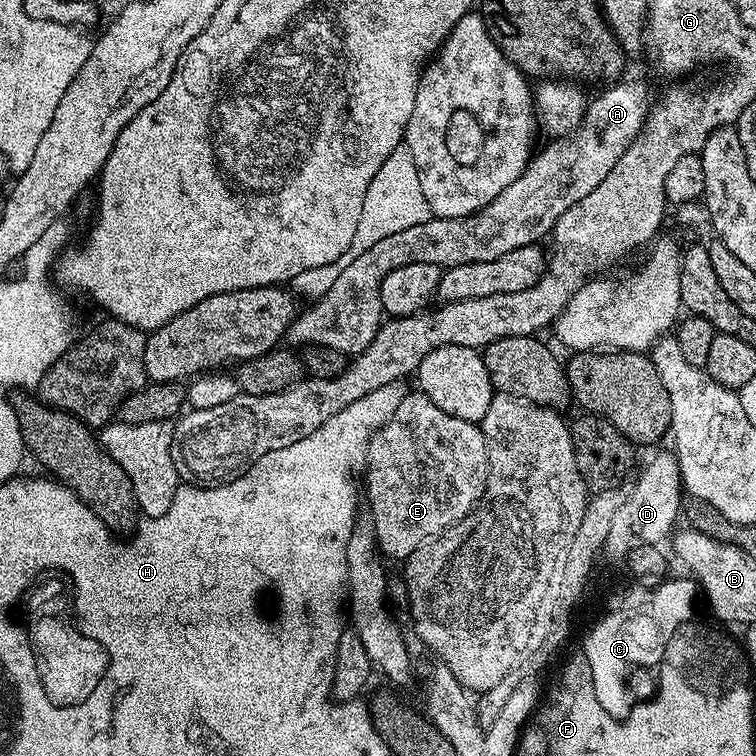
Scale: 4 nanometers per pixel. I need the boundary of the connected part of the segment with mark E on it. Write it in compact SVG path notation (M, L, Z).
M409 391L388 422L373 432L367 472L366 508L377 528L379 551L403 562L411 552L469 516L484 497L488 477L484 431L479 423L446 414L421 391Z

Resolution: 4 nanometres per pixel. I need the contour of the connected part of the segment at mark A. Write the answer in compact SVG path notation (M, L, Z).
M616 82L609 85L608 90L600 93L593 101L592 99L587 103L585 107L584 115L580 119L580 123L575 129L575 136L566 138L562 141L554 140L550 144L546 145L542 152L537 151L531 160L528 162L526 170L510 184L506 186L506 189L502 190L502 193L498 194L494 198L493 202L490 202L483 208L481 212L475 212L473 216L463 216L462 218L442 218L437 216L435 218L429 218L426 222L418 222L418 226L409 226L408 229L400 231L398 234L389 234L387 238L381 238L380 241L374 242L374 246L370 246L370 250L366 250L366 254L358 254L358 258L354 258L354 262L350 262L350 266L346 266L346 270L342 270L342 274L338 274L338 279L330 285L330 290L326 290L326 294L322 294L314 301L311 301L307 305L308 310L306 312L301 311L297 315L296 319L288 325L288 330L284 334L283 343L288 346L296 346L292 344L300 344L299 346L315 346L317 348L329 348L330 350L338 350L345 356L345 358L351 358L354 356L360 356L366 350L366 346L370 346L370 342L374 342L374 334L378 334L381 324L386 319L386 313L382 306L382 278L386 278L386 274L390 274L390 270L398 270L398 266L410 266L414 262L430 262L434 266L438 266L441 270L446 268L453 268L454 266L466 266L470 262L491 262L492 259L500 258L504 254L508 254L510 250L521 249L524 245L530 245L539 243L551 233L554 225L557 224L558 218L574 206L575 202L580 202L583 198L586 198L601 184L602 180L606 178L607 174L614 168L616 162L621 158L630 146L630 142L639 134L642 126L645 124L651 108L654 103L654 95L652 96L651 88L644 82Z

